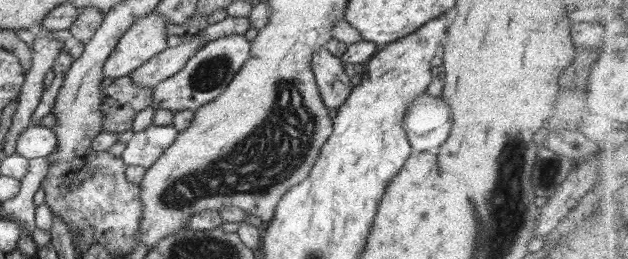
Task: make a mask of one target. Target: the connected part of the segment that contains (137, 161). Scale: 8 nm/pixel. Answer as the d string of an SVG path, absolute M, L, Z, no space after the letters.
M152 124L144 131L134 132L120 155L124 164L148 169L174 143L179 131L172 125Z

